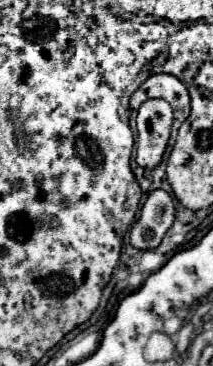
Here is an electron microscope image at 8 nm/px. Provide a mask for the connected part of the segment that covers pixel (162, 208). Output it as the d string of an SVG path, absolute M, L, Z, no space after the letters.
M163 189L153 191L141 209L141 217L131 227L131 233L129 233L131 245L135 249L139 247L141 251L159 247L173 219L175 219L173 197Z

